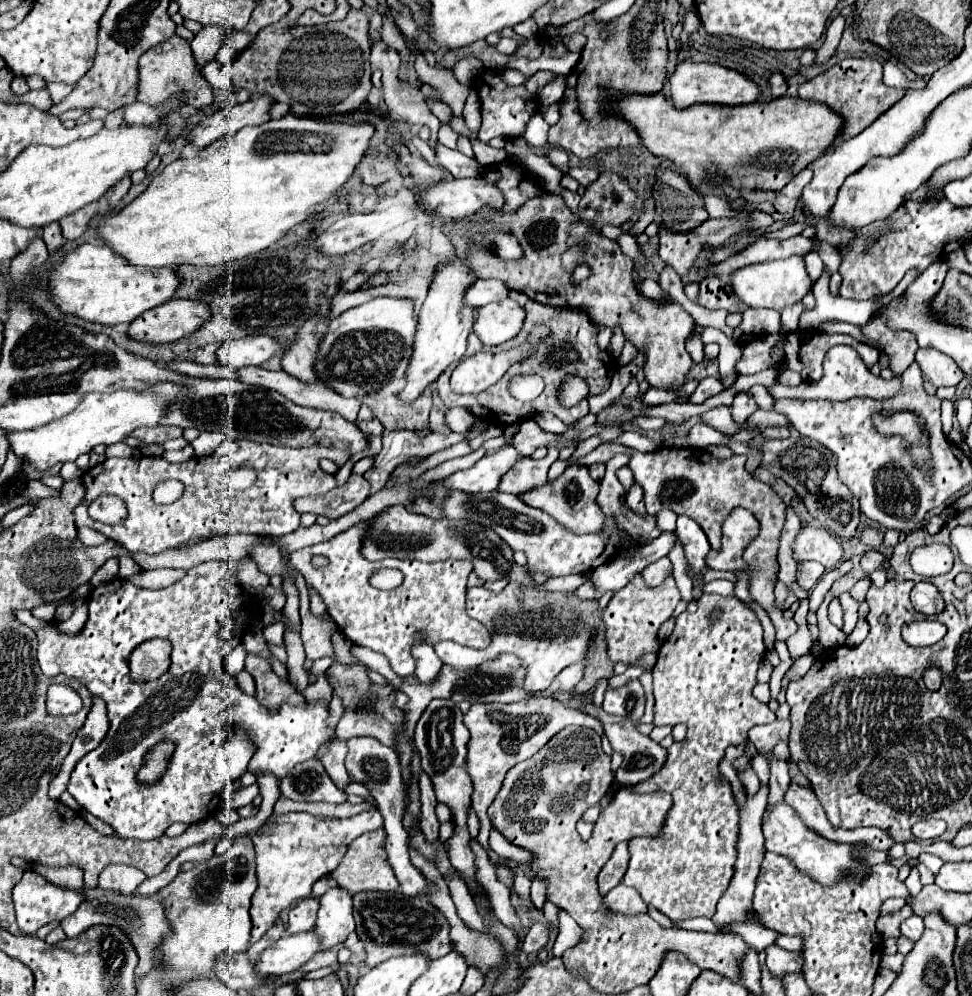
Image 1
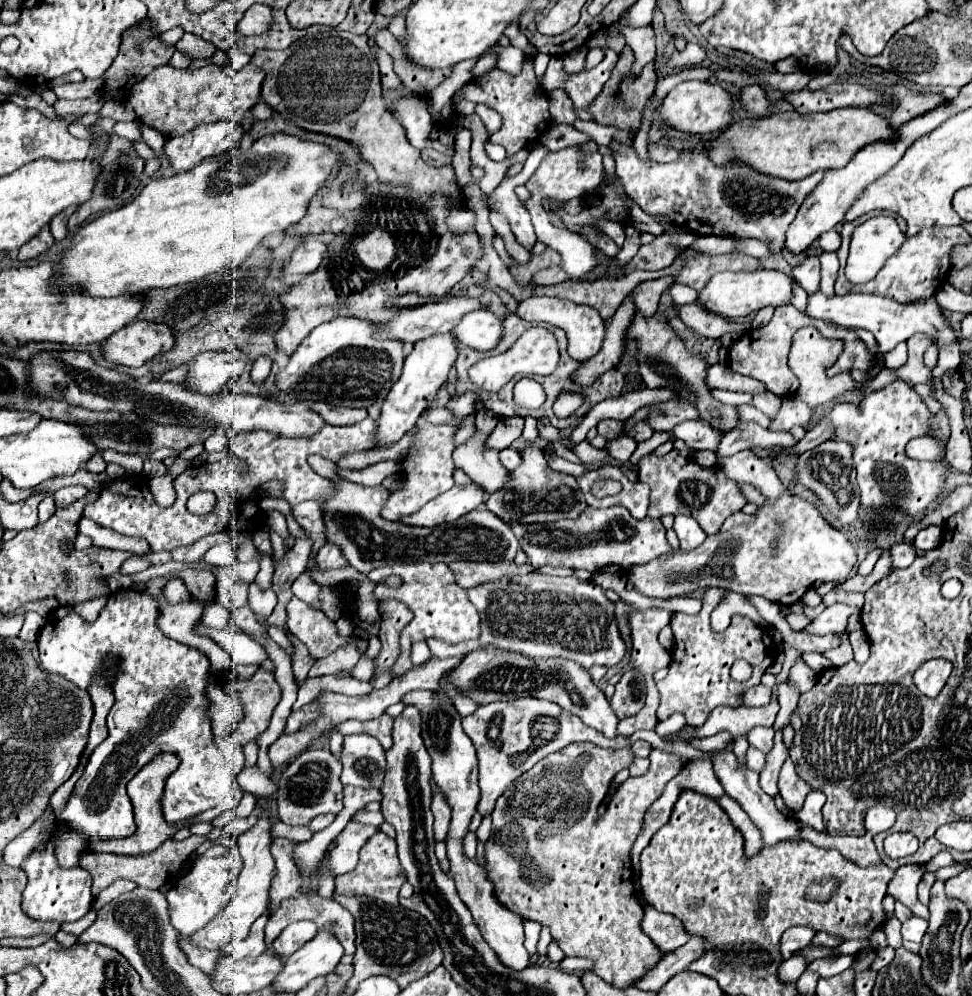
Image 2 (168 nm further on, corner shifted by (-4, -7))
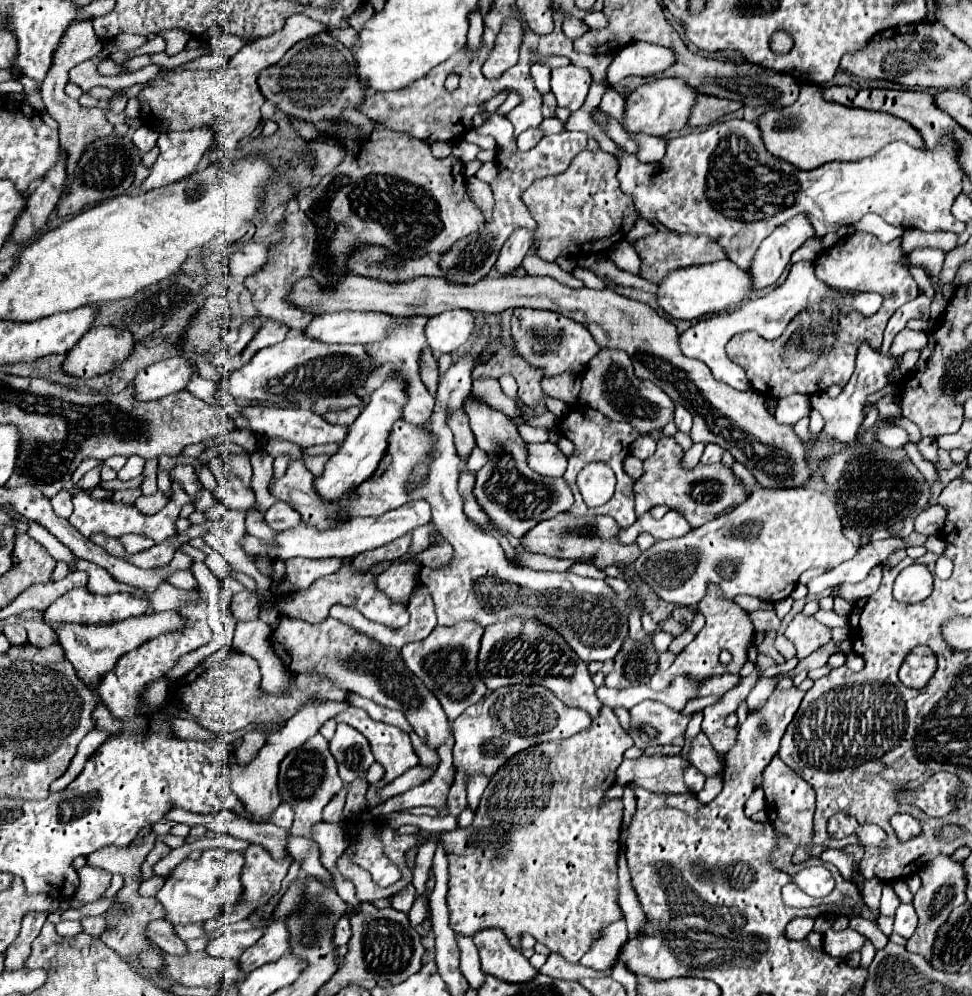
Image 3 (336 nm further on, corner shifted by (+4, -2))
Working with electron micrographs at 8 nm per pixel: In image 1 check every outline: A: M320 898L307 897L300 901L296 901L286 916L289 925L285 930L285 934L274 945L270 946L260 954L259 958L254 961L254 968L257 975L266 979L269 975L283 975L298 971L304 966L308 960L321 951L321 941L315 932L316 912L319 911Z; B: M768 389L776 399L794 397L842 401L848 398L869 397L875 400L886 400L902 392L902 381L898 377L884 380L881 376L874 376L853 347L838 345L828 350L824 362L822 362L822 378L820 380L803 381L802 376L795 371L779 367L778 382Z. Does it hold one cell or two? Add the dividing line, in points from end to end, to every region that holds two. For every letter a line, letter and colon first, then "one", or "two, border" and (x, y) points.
A: two, border (313, 929), (293, 934), (285, 933)
B: two, border (778, 380), (780, 383), (790, 386), (804, 381)

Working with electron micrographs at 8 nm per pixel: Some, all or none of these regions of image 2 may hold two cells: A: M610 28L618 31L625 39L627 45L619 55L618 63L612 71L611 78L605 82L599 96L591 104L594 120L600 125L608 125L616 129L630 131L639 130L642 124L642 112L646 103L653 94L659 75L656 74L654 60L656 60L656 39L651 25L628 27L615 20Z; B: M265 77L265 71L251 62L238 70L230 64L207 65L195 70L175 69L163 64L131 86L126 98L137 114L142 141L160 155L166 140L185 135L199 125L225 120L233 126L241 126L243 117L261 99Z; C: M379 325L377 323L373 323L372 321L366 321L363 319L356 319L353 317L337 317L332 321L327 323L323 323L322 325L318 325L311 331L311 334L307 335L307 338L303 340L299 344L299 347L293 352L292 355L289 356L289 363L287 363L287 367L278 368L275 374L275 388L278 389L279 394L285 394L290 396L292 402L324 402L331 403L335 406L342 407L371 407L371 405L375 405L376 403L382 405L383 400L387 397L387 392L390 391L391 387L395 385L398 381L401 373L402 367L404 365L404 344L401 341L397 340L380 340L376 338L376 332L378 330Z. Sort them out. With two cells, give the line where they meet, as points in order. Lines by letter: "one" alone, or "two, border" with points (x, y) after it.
A: two, border (626, 45), (633, 56), (629, 71), (635, 77), (649, 62), (653, 62)
B: two, border (140, 123), (143, 122), (155, 128), (166, 139)
C: one

